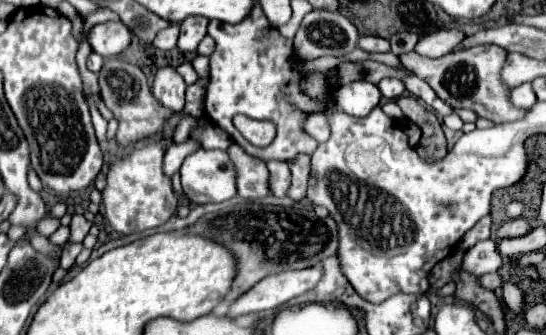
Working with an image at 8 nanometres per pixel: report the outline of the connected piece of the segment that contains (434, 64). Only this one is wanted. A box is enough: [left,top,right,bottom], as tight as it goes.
[400,44,526,124]

